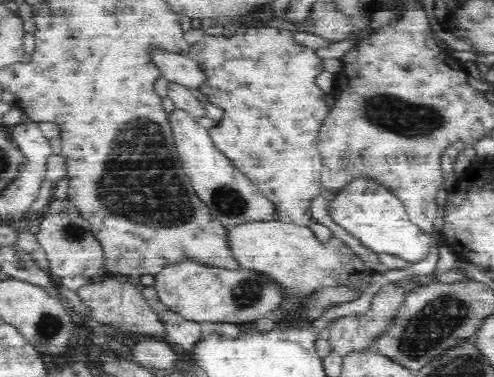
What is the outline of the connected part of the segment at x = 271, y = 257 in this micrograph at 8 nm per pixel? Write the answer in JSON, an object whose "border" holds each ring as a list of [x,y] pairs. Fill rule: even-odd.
{"border":[[[256,219],[228,227],[225,237],[239,266],[271,274],[276,281],[282,281],[283,285],[290,289],[290,295],[275,317],[283,316],[283,311],[294,301],[304,297],[312,289],[318,289],[320,285],[350,285],[360,277],[372,274],[365,269],[347,244],[340,239],[336,239],[332,244],[320,244],[308,226],[278,219]]]}

